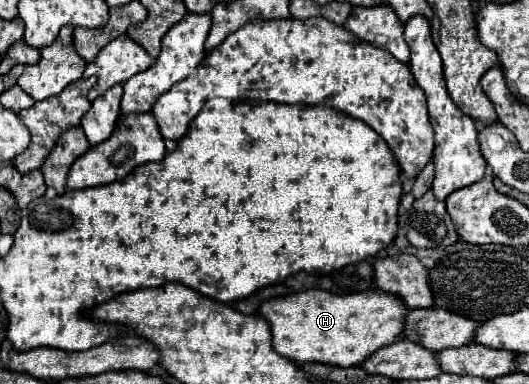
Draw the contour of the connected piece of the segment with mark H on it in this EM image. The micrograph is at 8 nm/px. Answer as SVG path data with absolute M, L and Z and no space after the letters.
M369 288L357 294L331 294L327 290L305 290L289 296L273 298L261 306L261 316L269 318L273 332L273 348L297 362L321 362L341 368L361 366L379 348L401 340L401 322L405 322L407 306L401 306L393 294Z

